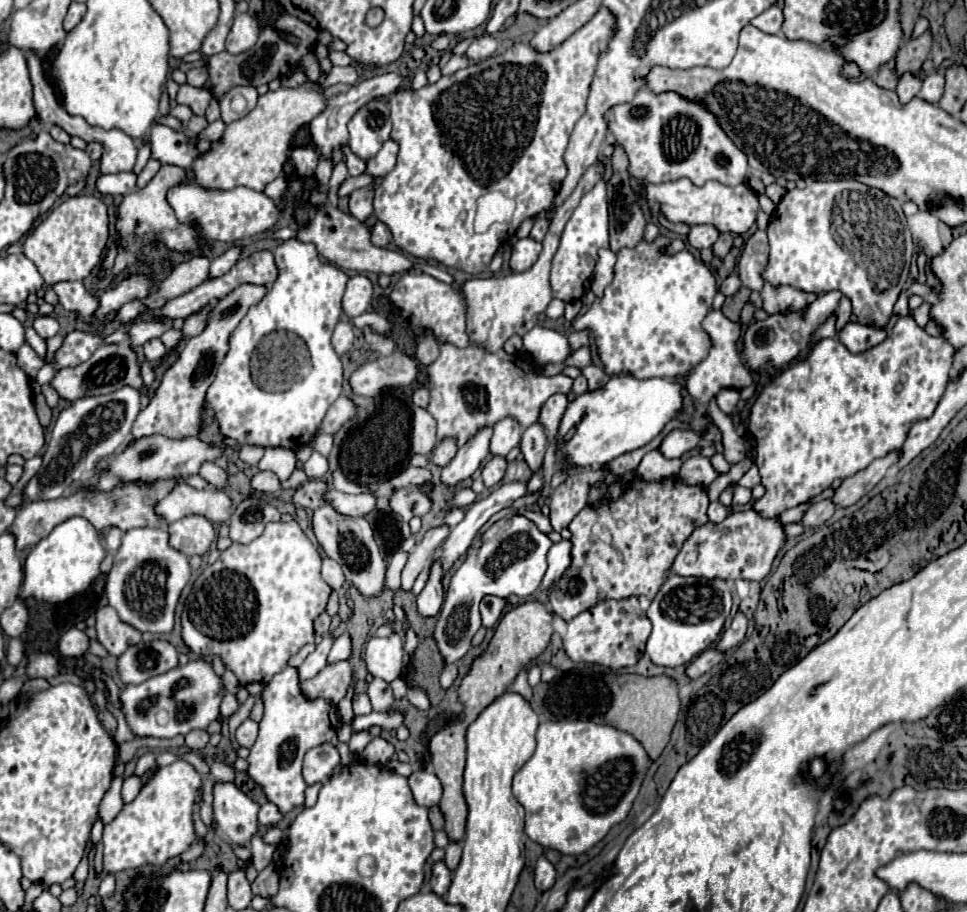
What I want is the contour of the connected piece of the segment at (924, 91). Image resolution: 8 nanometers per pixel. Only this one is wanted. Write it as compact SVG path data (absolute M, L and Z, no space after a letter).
M933 72L933 74L927 74L923 78L923 86L919 90L919 98L931 102L931 104L937 104L939 98L943 96L943 88L945 88L945 76L943 72Z

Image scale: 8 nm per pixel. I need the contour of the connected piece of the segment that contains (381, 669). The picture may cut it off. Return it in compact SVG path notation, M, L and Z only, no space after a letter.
M393 632L387 638L373 636L365 646L363 660L371 676L391 682L397 676L401 676L401 656L403 656L403 642Z

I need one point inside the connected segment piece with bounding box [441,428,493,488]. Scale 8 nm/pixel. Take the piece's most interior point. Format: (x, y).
(469, 458)

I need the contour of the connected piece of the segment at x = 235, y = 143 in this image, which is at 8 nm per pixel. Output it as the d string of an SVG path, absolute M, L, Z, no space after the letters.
M307 82L299 88L279 88L277 92L269 90L267 94L259 96L257 106L247 116L231 122L223 136L211 142L209 150L195 156L191 166L191 172L195 172L195 184L223 190L247 186L263 192L269 182L281 176L295 130L305 122L311 122L323 108L323 94L313 82Z

